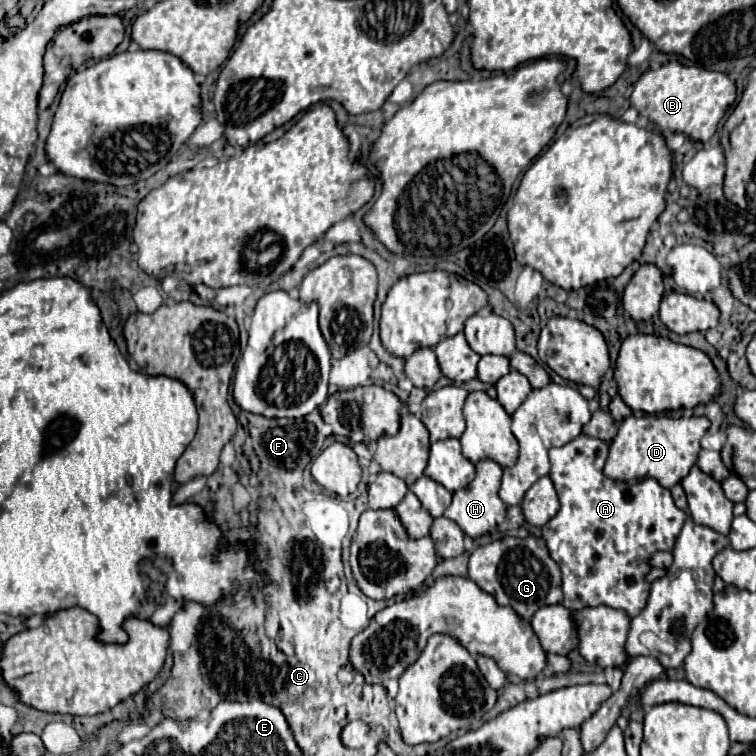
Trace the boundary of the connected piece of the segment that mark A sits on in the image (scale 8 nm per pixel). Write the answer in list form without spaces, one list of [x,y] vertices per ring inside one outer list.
[[[577,436],[571,444],[563,448],[551,448],[551,480],[559,494],[559,512],[543,526],[543,540],[547,542],[551,558],[559,564],[563,574],[563,606],[569,610],[581,610],[589,606],[611,606],[625,610],[631,618],[637,616],[649,596],[649,582],[645,574],[649,572],[649,558],[657,550],[671,550],[675,538],[687,520],[687,514],[679,510],[671,498],[671,492],[663,488],[657,480],[643,480],[635,486],[611,480],[603,474],[603,467],[609,453],[609,444],[589,436]]]

